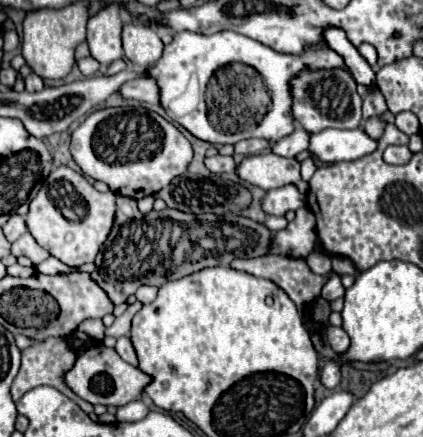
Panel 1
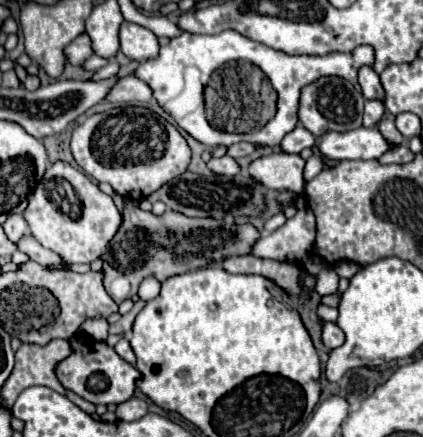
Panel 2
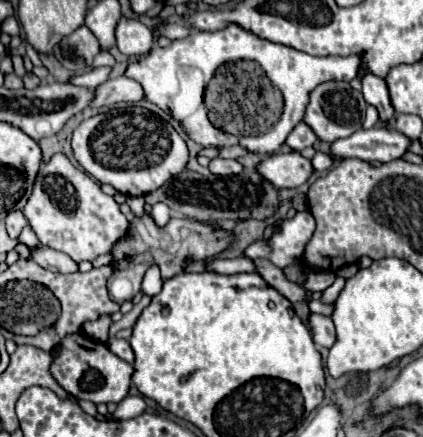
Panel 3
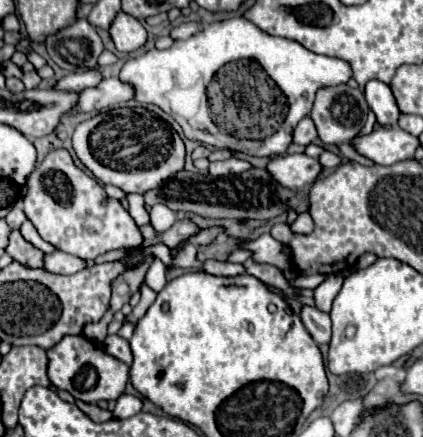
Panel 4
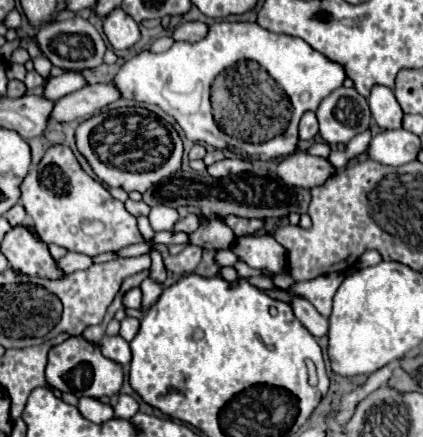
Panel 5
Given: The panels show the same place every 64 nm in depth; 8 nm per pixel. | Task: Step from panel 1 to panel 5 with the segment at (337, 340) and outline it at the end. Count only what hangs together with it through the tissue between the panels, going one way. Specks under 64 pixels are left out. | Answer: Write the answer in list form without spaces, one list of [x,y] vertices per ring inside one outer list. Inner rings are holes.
[[[294,298],[292,300],[292,308],[296,318],[308,328],[308,332],[316,338],[322,338],[328,334],[328,318],[322,316],[308,300],[304,298]]]

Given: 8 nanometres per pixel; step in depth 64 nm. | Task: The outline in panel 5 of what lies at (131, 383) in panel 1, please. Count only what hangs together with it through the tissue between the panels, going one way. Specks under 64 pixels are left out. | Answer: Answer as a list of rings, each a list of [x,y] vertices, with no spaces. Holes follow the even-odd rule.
[[[72,336],[50,348],[46,380],[54,390],[72,392],[78,398],[88,396],[88,398],[98,400],[102,396],[114,396],[120,392],[122,382],[124,382],[124,370],[120,364],[102,356],[98,344],[92,344],[92,342],[84,340],[82,336]]]

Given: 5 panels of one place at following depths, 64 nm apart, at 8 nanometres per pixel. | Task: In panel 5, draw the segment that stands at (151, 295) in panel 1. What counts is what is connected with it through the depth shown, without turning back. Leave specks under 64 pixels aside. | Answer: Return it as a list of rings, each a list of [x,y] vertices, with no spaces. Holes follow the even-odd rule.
[[[150,252],[150,258],[152,258],[152,266],[150,266],[150,280],[158,282],[158,284],[164,284],[166,280],[166,268],[164,268],[164,262],[162,262],[162,256],[160,252]]]

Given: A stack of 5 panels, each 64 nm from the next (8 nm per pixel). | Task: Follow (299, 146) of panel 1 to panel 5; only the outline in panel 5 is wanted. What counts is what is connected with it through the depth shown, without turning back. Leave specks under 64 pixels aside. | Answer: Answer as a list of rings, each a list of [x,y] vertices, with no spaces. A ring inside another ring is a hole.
[[[306,112],[300,120],[298,126],[298,140],[312,140],[318,134],[318,124],[316,124],[316,114]]]

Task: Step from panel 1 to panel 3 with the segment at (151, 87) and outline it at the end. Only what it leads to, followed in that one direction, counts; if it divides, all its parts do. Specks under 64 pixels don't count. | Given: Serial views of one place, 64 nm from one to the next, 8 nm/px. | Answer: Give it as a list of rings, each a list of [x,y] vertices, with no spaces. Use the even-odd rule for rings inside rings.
[[[120,76],[120,78],[110,78],[96,88],[96,100],[92,100],[92,106],[102,108],[116,102],[138,102],[142,98],[144,98],[144,88],[136,80]]]

